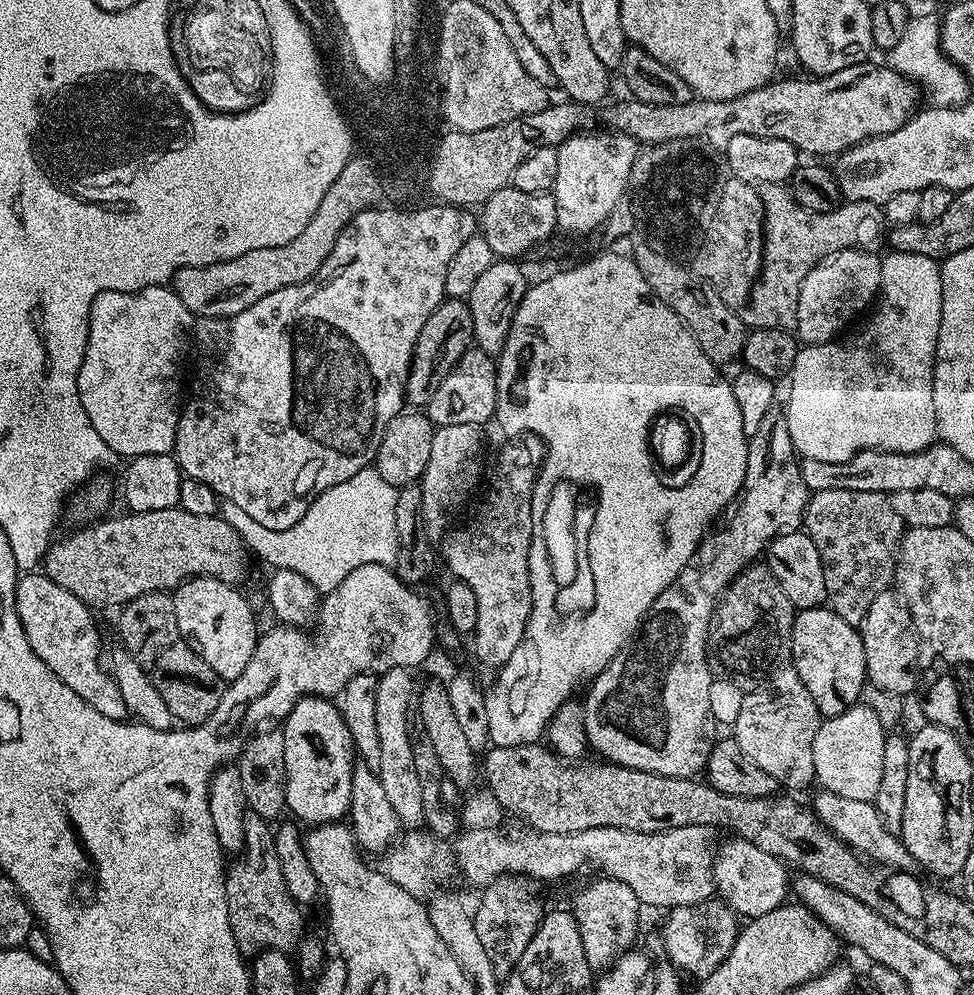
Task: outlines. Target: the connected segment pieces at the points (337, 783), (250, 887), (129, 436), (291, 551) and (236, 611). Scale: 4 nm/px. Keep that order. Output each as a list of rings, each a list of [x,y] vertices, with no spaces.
[[[306,696],[299,700],[294,706],[294,710],[290,710],[290,714],[285,716],[282,721],[282,731],[284,733],[284,749],[286,750],[286,808],[290,813],[293,812],[297,816],[297,821],[305,820],[308,826],[317,824],[335,824],[343,821],[349,815],[348,807],[350,806],[350,792],[352,790],[352,765],[354,763],[354,749],[350,730],[347,729],[346,722],[343,720],[341,709],[337,707],[331,699],[317,698],[315,696]]]
[[[249,815],[244,821],[244,846],[233,860],[236,861],[227,865],[224,885],[230,926],[241,953],[255,954],[266,948],[291,953],[305,935],[304,916],[300,913],[303,912],[301,905],[297,904],[282,878],[278,850],[274,850],[273,825],[261,816]]]
[[[155,284],[149,288],[143,288],[141,292],[103,292],[94,298],[92,309],[88,315],[88,341],[86,342],[86,354],[82,358],[82,366],[78,370],[78,398],[82,402],[82,410],[86,410],[86,418],[98,430],[102,442],[110,446],[110,450],[117,457],[131,458],[142,454],[169,454],[176,446],[176,431],[180,421],[182,396],[180,400],[180,371],[184,368],[184,351],[190,348],[190,333],[194,328],[194,317],[186,306],[182,306],[182,298],[175,290],[168,286]]]
[[[369,466],[358,470],[346,482],[338,482],[338,486],[330,486],[321,496],[316,497],[313,504],[306,510],[306,514],[290,530],[270,530],[266,526],[254,522],[246,510],[234,506],[234,502],[223,501],[219,505],[218,515],[239,534],[241,541],[249,549],[253,548],[266,563],[272,564],[273,569],[285,568],[300,574],[304,581],[320,591],[320,594],[333,592],[344,578],[358,566],[367,564],[395,565],[398,554],[398,530],[396,529],[396,487],[382,474],[376,472],[375,467]]]
[[[193,576],[172,592],[180,640],[190,645],[225,682],[238,679],[242,670],[246,670],[246,662],[250,662],[258,639],[257,613],[249,604],[249,597],[238,589],[212,576]]]

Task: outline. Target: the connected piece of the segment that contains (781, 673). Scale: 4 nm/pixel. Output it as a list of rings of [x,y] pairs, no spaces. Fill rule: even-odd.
[[[781,666],[777,668],[775,672],[771,673],[771,675],[767,677],[767,680],[768,685],[766,685],[765,688],[756,688],[753,692],[749,691],[744,697],[742,711],[738,713],[738,718],[734,725],[734,731],[736,731],[736,733],[734,733],[734,739],[736,745],[740,747],[742,754],[746,754],[746,758],[750,758],[750,762],[754,762],[754,766],[759,766],[761,770],[766,770],[766,774],[770,774],[770,778],[774,778],[777,785],[784,787],[785,784],[785,786],[788,787],[785,789],[788,790],[796,790],[792,788],[808,788],[811,784],[814,784],[816,780],[816,771],[814,770],[814,734],[818,734],[822,723],[820,711],[814,702],[814,698],[810,698],[810,690],[806,690],[802,678],[798,678],[795,668],[791,666]]]

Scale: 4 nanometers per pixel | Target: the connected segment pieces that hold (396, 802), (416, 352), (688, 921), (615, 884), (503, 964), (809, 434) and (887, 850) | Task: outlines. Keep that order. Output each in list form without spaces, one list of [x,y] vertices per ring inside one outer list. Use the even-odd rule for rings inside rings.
[[[392,668],[379,677],[377,686],[377,722],[379,749],[382,762],[378,775],[394,814],[398,814],[401,825],[420,826],[425,823],[422,786],[418,782],[418,755],[412,749],[412,732],[408,729],[408,711],[414,708],[413,673],[407,668]]]
[[[460,298],[445,299],[444,303],[432,311],[430,318],[426,318],[426,326],[422,326],[412,351],[412,364],[409,366],[408,381],[404,387],[404,395],[409,405],[428,405],[442,378],[446,378],[446,374],[454,370],[466,349],[473,347],[473,330],[472,314],[467,303]]]
[[[716,898],[706,900],[703,904],[671,909],[667,916],[668,921],[664,924],[664,948],[669,956],[667,959],[681,973],[689,972],[695,978],[708,976],[730,955],[742,927],[737,913],[727,903]]]
[[[611,878],[598,879],[577,894],[576,901],[570,905],[570,911],[582,934],[582,950],[586,950],[586,962],[593,970],[607,970],[635,945],[632,943],[640,928],[642,905],[630,886]]]
[[[520,873],[499,876],[481,891],[480,902],[473,911],[475,929],[483,949],[489,955],[497,975],[516,967],[530,939],[546,915],[542,900],[543,885],[532,877]]]
[[[889,251],[880,261],[882,278],[876,313],[868,320],[868,325],[861,332],[853,336],[828,341],[827,344],[810,344],[801,347],[794,358],[794,366],[790,373],[792,385],[788,388],[788,404],[786,415],[790,438],[794,442],[797,453],[803,459],[817,459],[819,462],[840,463],[846,462],[860,451],[868,448],[877,448],[892,452],[920,452],[925,451],[937,439],[936,415],[934,414],[934,390],[932,389],[932,371],[936,365],[936,343],[938,342],[938,326],[942,322],[942,282],[940,281],[940,264],[926,258],[922,254],[902,254]]]
[[[823,790],[817,793],[816,804],[814,803],[816,817],[853,852],[859,854],[865,861],[875,862],[888,870],[908,870],[913,867],[912,855],[906,850],[903,840],[897,833],[886,830],[873,801],[842,798],[842,794]]]

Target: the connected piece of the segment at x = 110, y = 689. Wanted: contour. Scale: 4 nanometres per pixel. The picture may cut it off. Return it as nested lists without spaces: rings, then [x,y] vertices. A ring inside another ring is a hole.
[[[40,570],[23,573],[17,579],[16,609],[22,622],[22,630],[30,642],[30,650],[34,650],[34,654],[38,654],[38,658],[46,662],[48,669],[58,678],[62,678],[62,682],[66,682],[66,686],[70,686],[70,690],[74,690],[74,694],[82,698],[82,702],[94,706],[98,714],[106,714],[106,718],[111,720],[124,720],[129,715],[118,686],[102,663],[102,656],[100,660],[100,632],[96,629],[95,618],[92,617],[95,616],[93,609],[83,604],[70,590],[66,590],[66,586],[58,586],[57,582],[52,581]]]

